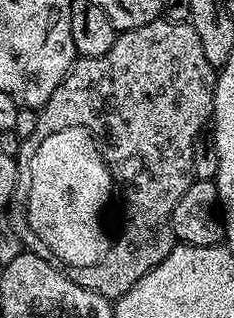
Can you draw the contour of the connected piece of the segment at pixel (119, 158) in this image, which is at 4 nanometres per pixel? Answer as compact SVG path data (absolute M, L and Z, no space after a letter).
M156 19L152 22L148 22L144 26L140 26L139 28L127 28L125 30L119 31L118 37L116 38L116 42L112 46L112 50L108 50L108 54L104 54L100 58L88 58L87 56L83 56L81 58L75 59L74 64L70 67L70 72L65 76L64 79L60 82L60 86L56 86L56 90L52 94L52 98L48 98L48 102L43 106L42 109L38 112L38 121L36 122L36 130L32 130L32 139L40 140L42 136L46 136L46 134L50 134L52 130L82 130L88 138L90 138L90 142L92 142L92 146L94 146L94 150L96 150L96 154L98 154L98 160L100 160L100 164L102 164L102 168L104 168L104 172L106 172L106 176L108 176L108 180L110 180L110 184L112 184L112 188L114 188L114 214L116 214L116 222L118 222L118 232L116 232L116 240L114 240L114 246L110 248L110 252L108 252L108 260L104 260L102 262L102 266L100 268L96 268L96 270L92 270L92 264L90 264L90 270L86 272L86 274L82 274L82 276L73 276L72 282L76 282L76 286L84 286L88 290L92 290L96 294L100 294L101 296L106 297L107 300L114 302L117 301L118 297L125 294L128 290L132 290L132 286L135 284L137 280L140 278L144 278L144 274L148 274L148 270L152 270L159 264L160 262L164 262L164 258L168 258L168 254L175 246L174 239L174 231L170 229L170 215L172 214L172 210L176 210L176 202L180 202L180 198L184 198L184 190L188 190L188 186L191 182L195 180L194 176L194 145L198 143L200 137L203 135L202 127L209 125L211 123L212 117L214 115L214 82L216 79L216 70L213 66L208 62L208 58L204 54L204 49L200 47L200 34L196 34L196 30L193 28L189 22L185 24L177 24L176 22L168 22L164 19Z

